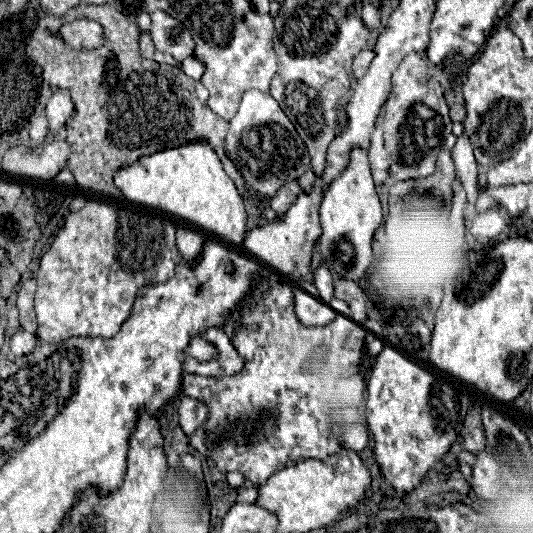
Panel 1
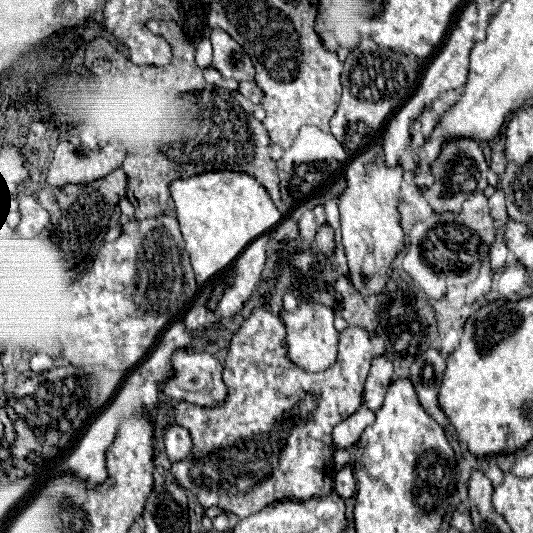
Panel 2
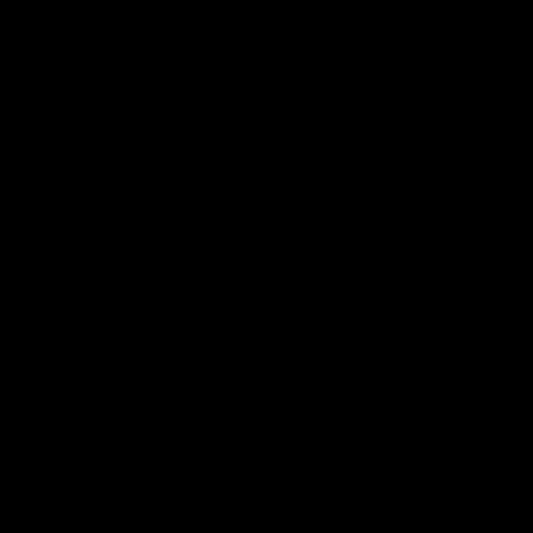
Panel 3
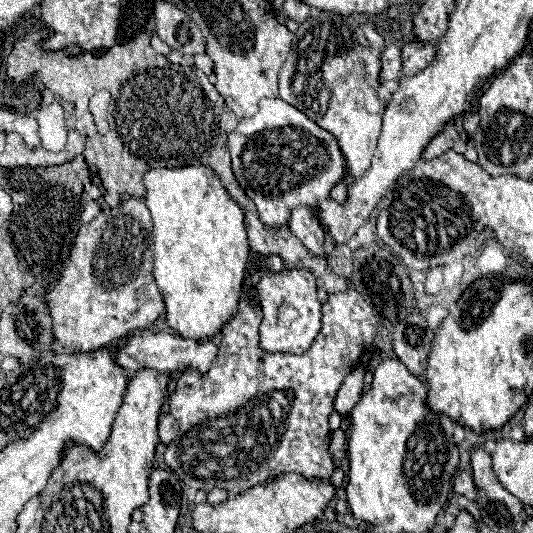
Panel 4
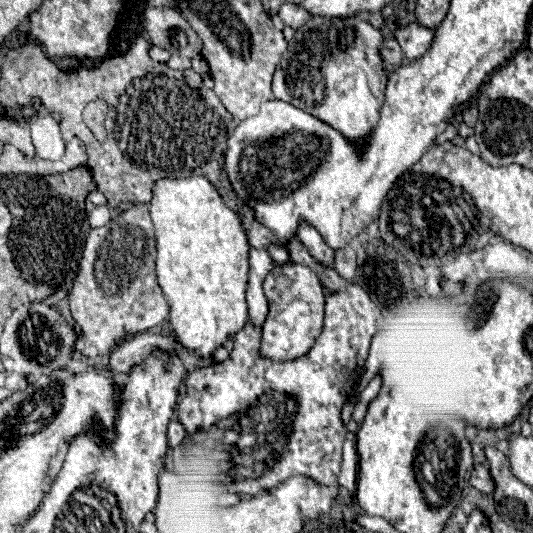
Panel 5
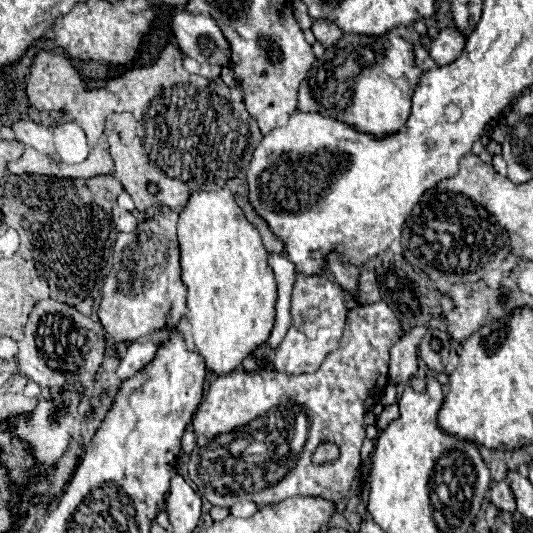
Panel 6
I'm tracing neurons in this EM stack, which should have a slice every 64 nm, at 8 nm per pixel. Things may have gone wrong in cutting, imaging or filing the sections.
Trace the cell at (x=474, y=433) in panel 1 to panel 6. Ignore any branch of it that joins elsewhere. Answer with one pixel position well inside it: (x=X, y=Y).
(x=502, y=497)

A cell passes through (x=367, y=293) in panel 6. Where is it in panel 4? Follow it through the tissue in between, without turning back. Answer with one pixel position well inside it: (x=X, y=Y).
(x=341, y=263)

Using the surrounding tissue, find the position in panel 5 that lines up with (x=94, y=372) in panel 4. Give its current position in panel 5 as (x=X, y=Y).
(x=102, y=378)

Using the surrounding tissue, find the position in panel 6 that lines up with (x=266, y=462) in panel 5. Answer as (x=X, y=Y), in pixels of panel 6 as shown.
(x=282, y=472)

